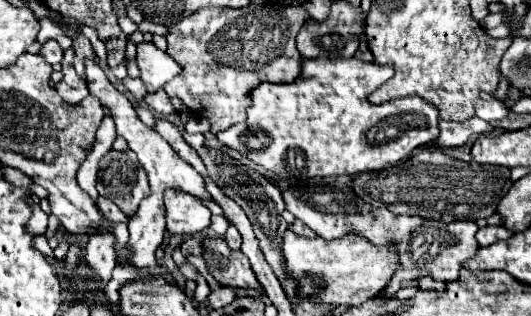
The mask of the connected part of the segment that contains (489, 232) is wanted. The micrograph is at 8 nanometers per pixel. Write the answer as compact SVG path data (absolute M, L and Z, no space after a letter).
M486 226L486 228L480 228L476 234L480 246L490 246L498 240L508 240L510 236L512 236L512 232L506 230L504 226Z

